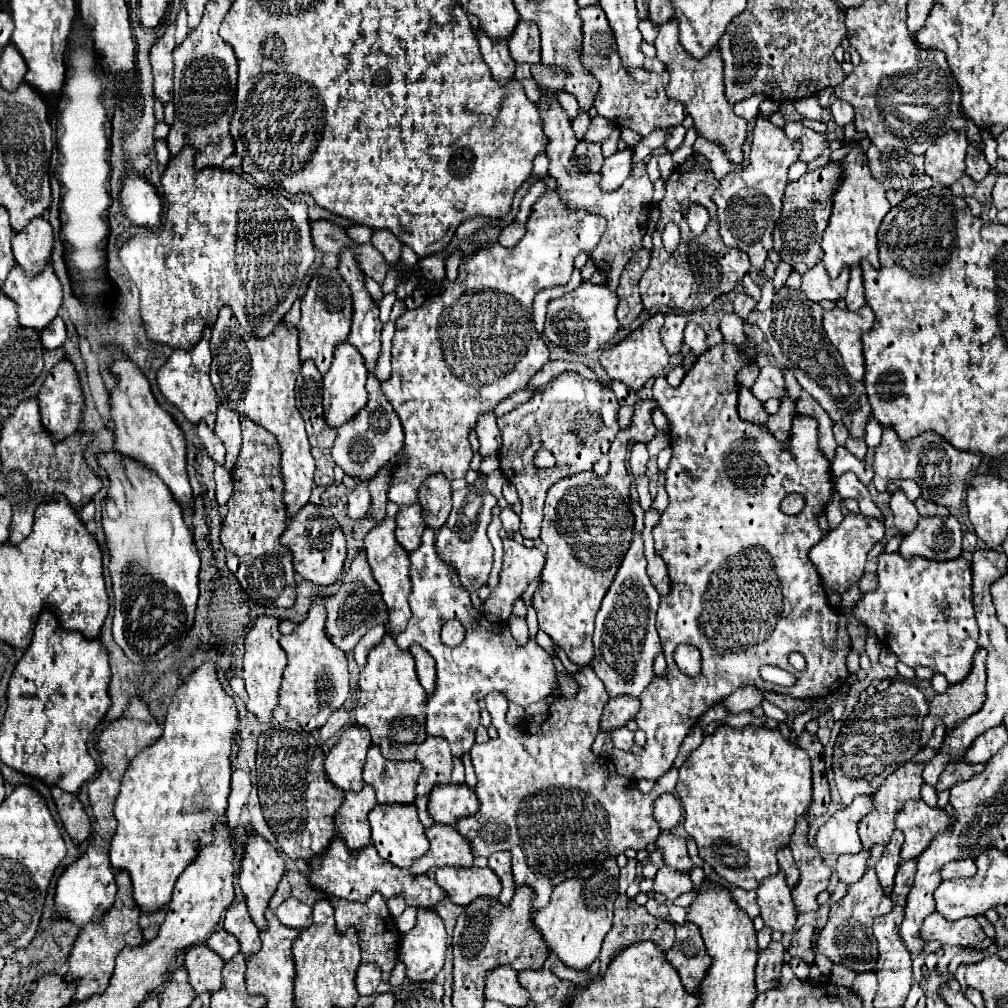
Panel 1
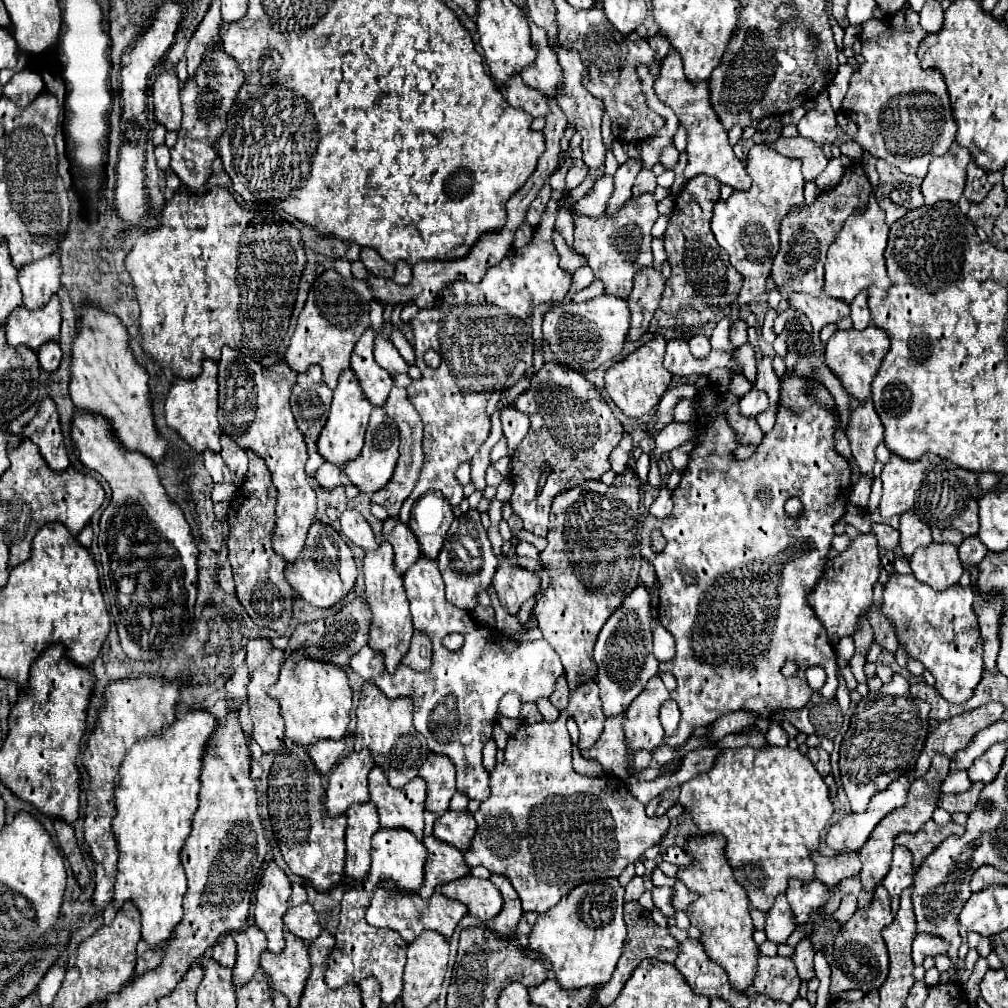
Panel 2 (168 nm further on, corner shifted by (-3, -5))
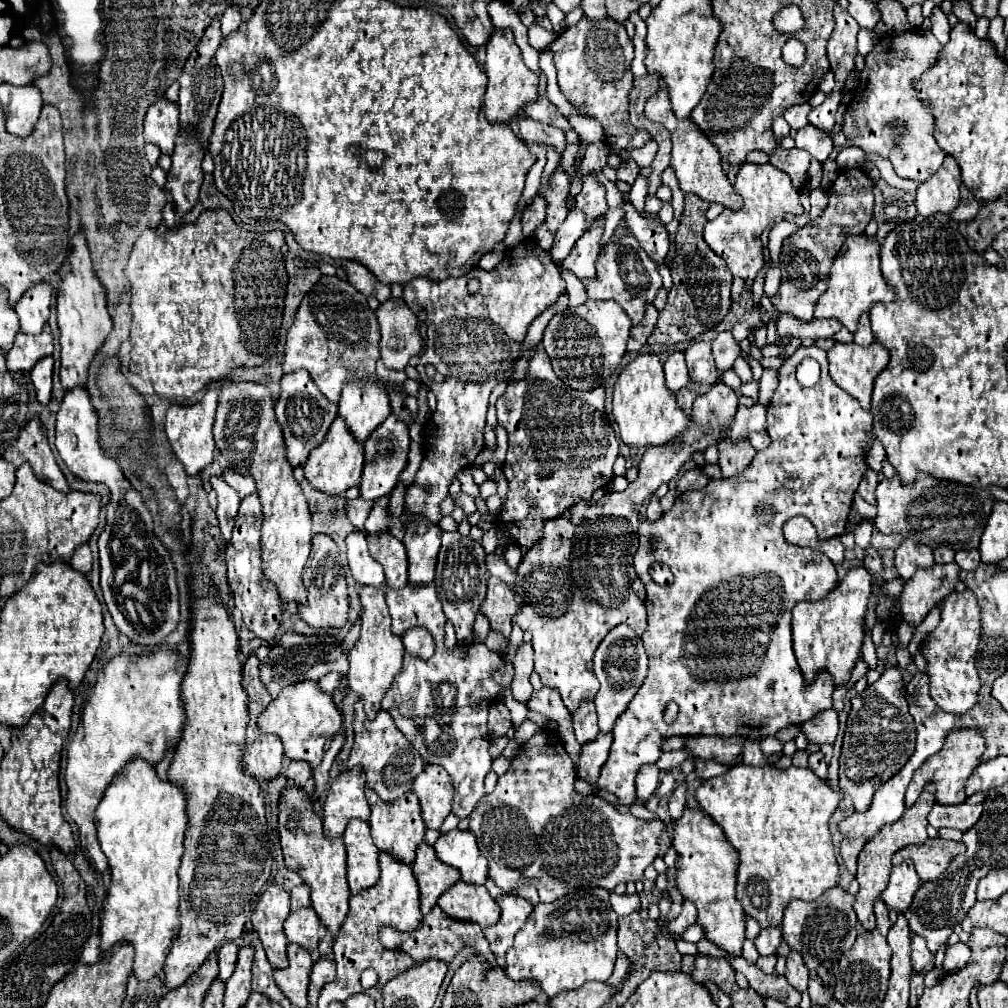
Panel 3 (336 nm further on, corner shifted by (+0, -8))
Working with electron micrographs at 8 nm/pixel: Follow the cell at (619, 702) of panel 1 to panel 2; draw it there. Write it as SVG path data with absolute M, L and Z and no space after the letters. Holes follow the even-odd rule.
M608 717L604 723L604 731L594 747L582 751L584 759L598 761L604 773L614 773L616 777L626 777L626 737L622 731L622 717Z

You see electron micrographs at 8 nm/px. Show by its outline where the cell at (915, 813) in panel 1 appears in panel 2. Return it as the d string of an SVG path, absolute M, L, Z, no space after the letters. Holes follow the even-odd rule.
M928 821L918 833L900 833L896 837L896 845L904 845L914 855L914 867L922 865L922 861L950 835L962 835L964 827L954 821L946 827L938 827L934 821Z

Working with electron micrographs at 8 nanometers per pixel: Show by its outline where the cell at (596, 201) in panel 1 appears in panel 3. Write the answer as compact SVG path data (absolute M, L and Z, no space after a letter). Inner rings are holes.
M625 234L615 240L615 236L601 248L597 258L597 278L587 278L585 282L589 298L599 300L615 300L631 318L633 324L639 324L643 318L643 304L653 302L657 290L661 288L661 276L653 264L653 260L647 256L647 252L641 248L637 238L633 234Z

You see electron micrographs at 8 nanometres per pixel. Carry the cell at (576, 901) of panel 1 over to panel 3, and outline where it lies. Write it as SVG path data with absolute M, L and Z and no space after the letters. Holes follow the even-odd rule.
M591 888L567 894L551 904L537 904L507 952L507 976L513 980L539 980L549 998L557 996L559 990L575 990L589 980L605 982L613 972L619 950L617 914L611 908L609 894L605 888Z

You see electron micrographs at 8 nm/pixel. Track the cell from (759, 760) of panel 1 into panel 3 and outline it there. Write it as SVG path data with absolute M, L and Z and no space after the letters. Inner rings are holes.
M737 764L727 774L705 780L695 790L695 798L699 810L703 810L723 828L727 840L739 852L737 900L741 902L745 914L755 918L761 924L761 928L771 928L775 924L781 924L783 910L789 900L793 898L817 900L825 890L837 884L839 870L837 870L837 860L833 854L827 822L843 796L833 792L809 768L789 766L781 770L777 766Z

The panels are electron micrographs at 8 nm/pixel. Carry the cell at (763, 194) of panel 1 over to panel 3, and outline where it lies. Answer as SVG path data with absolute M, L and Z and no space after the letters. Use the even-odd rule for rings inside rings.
M769 162L741 164L735 178L735 190L745 200L743 208L739 212L733 212L733 210L721 212L715 220L705 224L703 236L709 248L713 248L717 256L721 256L727 262L731 274L743 278L747 288L751 288L759 268L763 266L763 244L761 244L763 230L769 228L769 224L773 224L775 218L781 218L785 212L793 212L797 216L803 214L803 206L799 202L799 192L791 184L791 178L785 172L771 166Z

